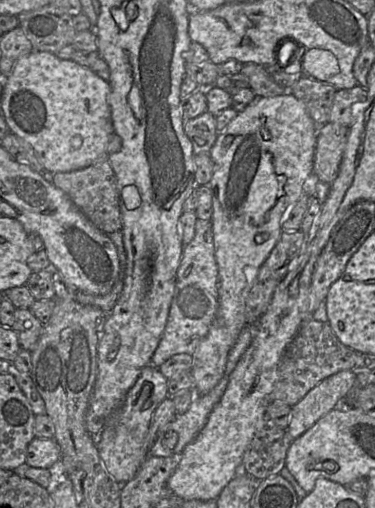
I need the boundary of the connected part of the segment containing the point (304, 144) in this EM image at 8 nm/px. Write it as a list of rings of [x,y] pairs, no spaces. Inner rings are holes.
[[[286,92],[276,97],[256,97],[243,111],[238,112],[236,117],[232,119],[222,132],[218,132],[217,139],[210,149],[209,156],[214,164],[214,171],[212,178],[208,184],[213,192],[212,207],[213,212],[211,216],[211,224],[213,231],[213,242],[215,248],[215,259],[218,267],[218,308],[216,316],[209,328],[208,334],[198,344],[194,353],[192,354],[192,367],[190,369],[193,378],[193,389],[195,395],[205,395],[209,393],[220,381],[224,375],[228,354],[231,348],[236,343],[236,340],[241,330],[247,325],[245,318],[245,302],[247,294],[249,293],[259,268],[270,255],[271,251],[280,239],[282,229],[282,222],[286,217],[290,208],[297,202],[301,195],[306,191],[307,185],[311,181],[311,175],[314,169],[314,157],[317,144],[317,133],[319,126],[308,114],[305,105],[298,100],[291,92]],[[263,130],[270,133],[271,138],[265,140],[263,137]]]

